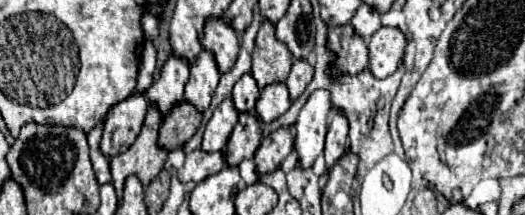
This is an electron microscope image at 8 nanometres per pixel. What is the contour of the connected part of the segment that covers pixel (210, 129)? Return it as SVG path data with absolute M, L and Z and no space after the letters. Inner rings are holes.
M226 98L224 102L218 104L218 108L214 110L214 116L206 124L202 148L206 152L224 150L236 122L238 122L238 110L236 110L232 98Z

